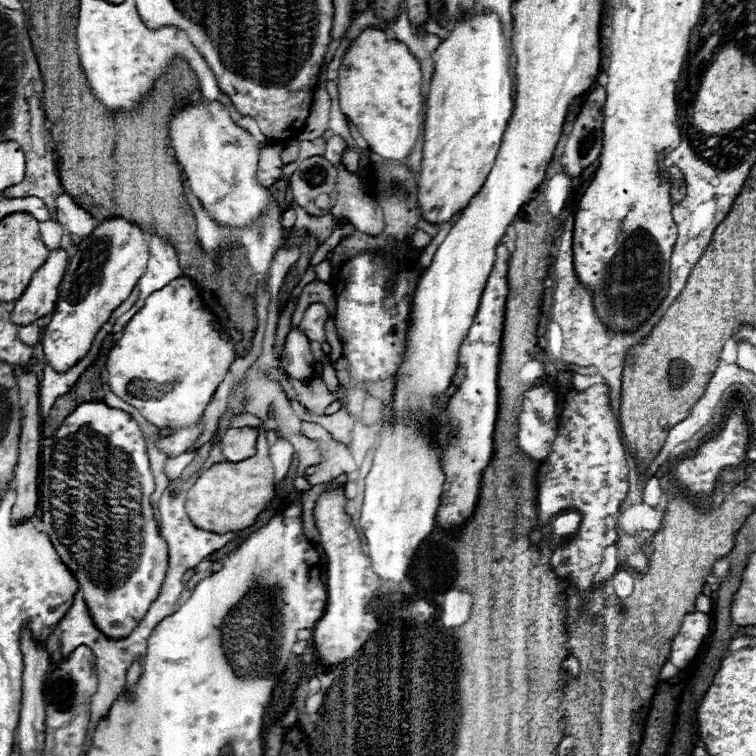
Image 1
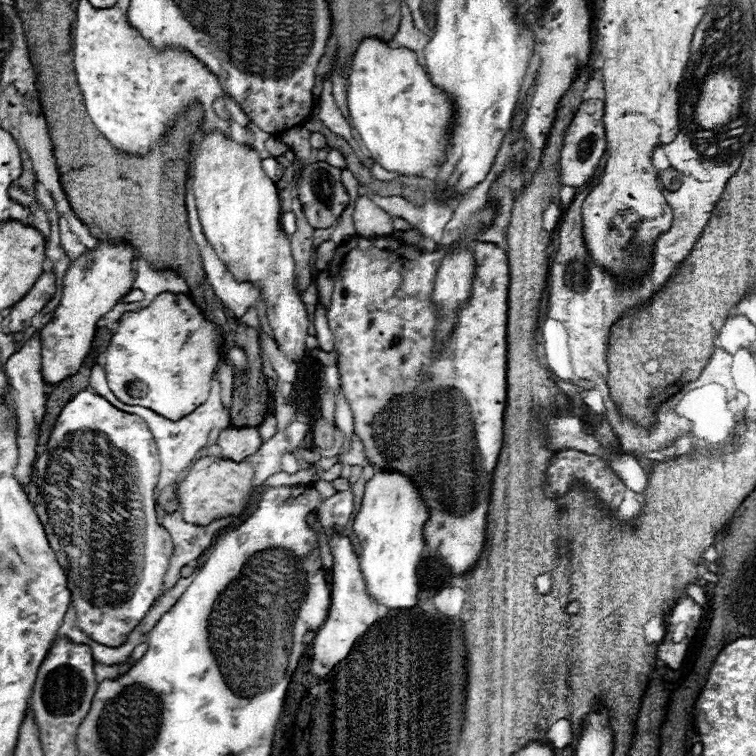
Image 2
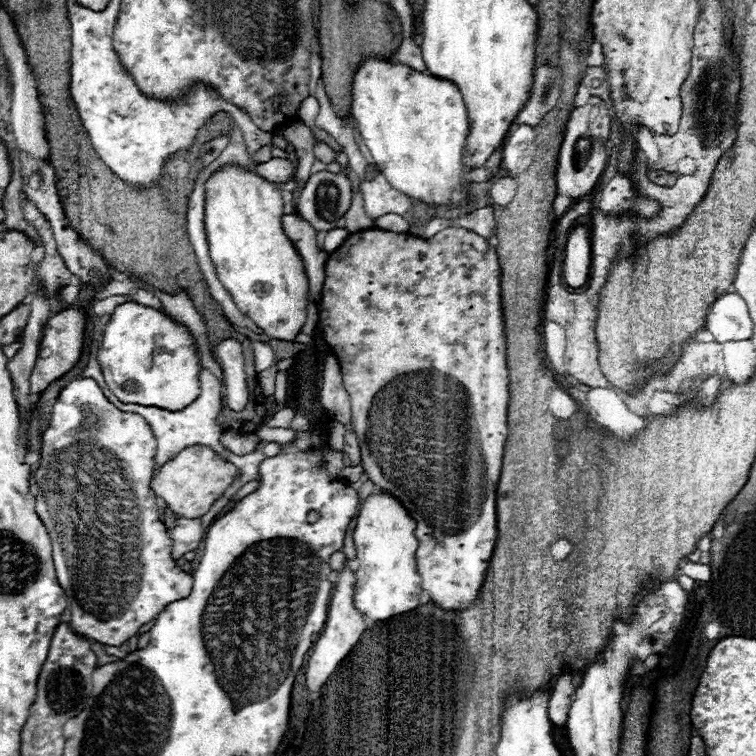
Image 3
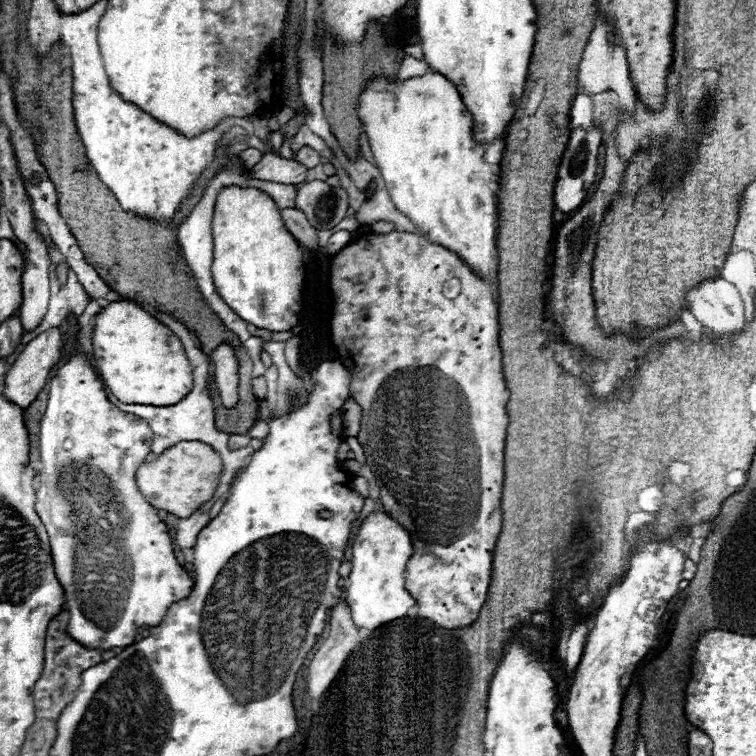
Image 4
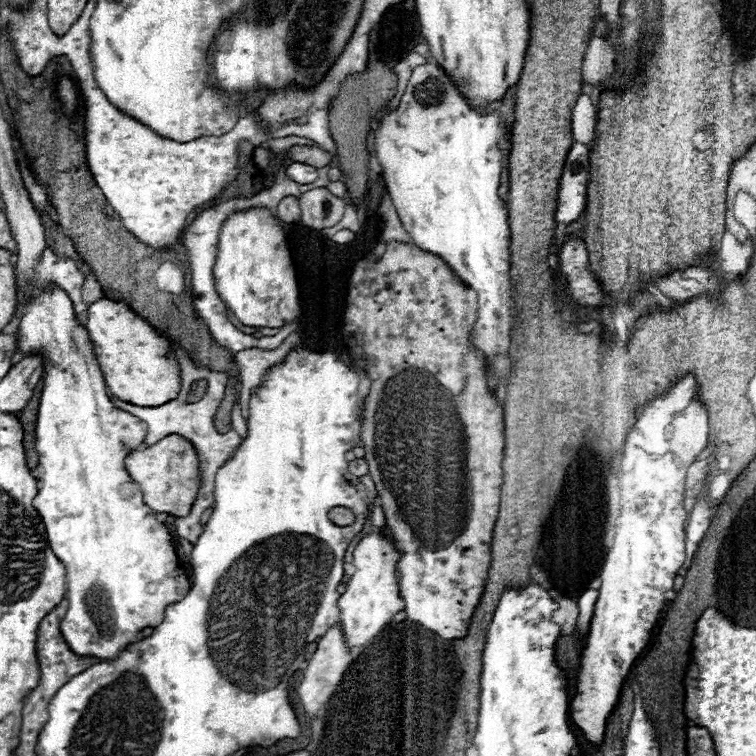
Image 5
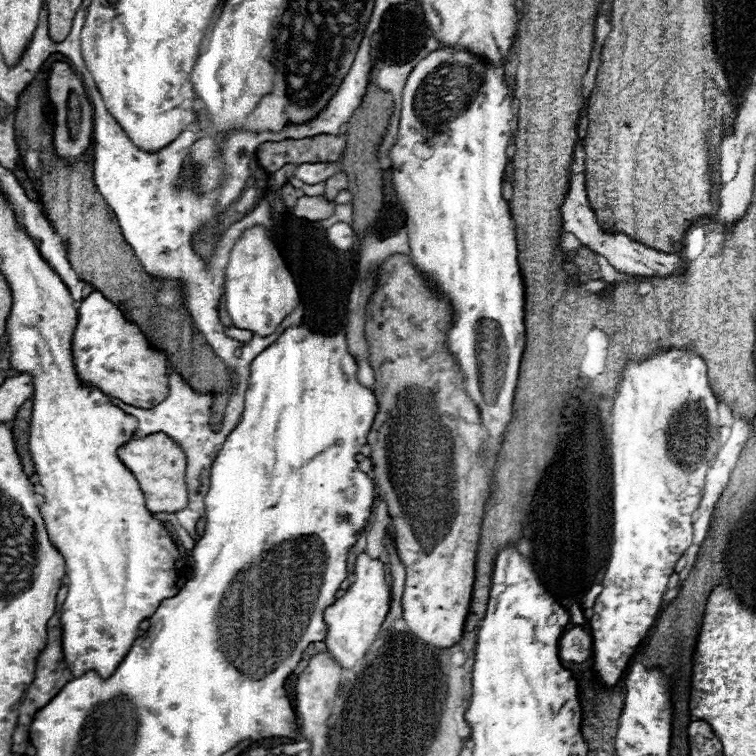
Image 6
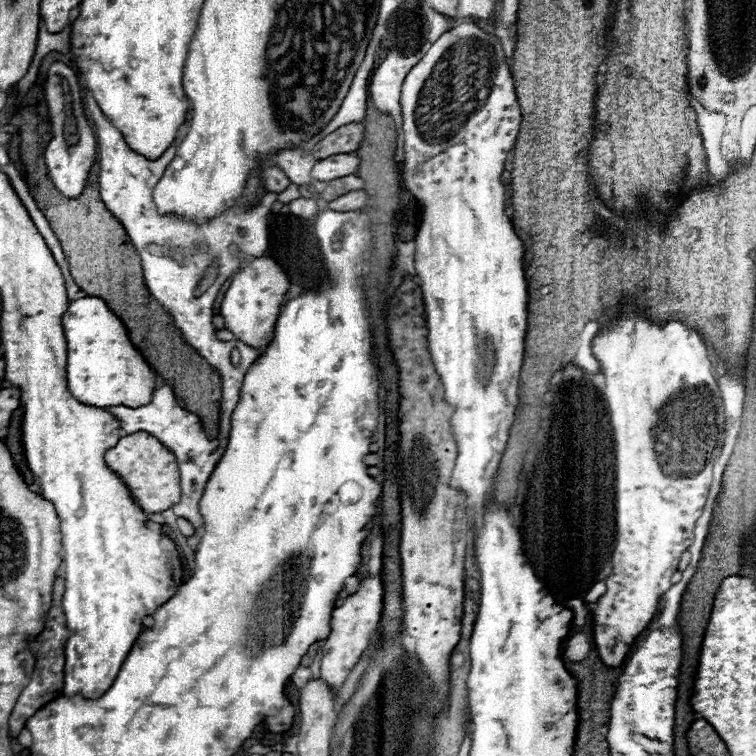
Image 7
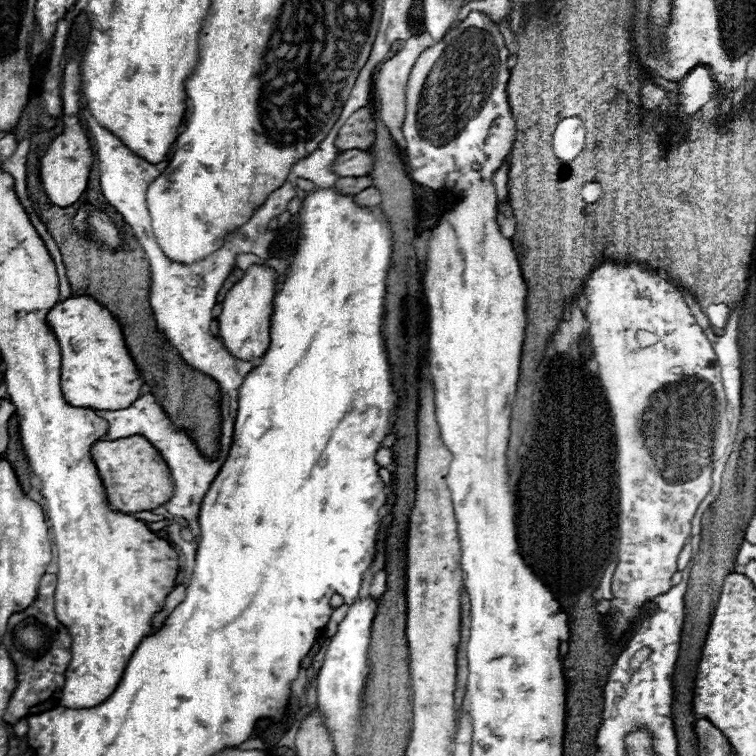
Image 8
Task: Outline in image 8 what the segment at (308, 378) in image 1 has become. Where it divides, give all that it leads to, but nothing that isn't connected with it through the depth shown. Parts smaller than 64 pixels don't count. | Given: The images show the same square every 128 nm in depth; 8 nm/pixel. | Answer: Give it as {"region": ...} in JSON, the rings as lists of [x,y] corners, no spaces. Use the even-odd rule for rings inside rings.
{"region":[[[268,266],[248,268],[244,278],[228,290],[222,302],[222,314],[218,316],[218,322],[220,322],[220,342],[222,346],[226,346],[226,350],[230,350],[230,354],[234,354],[234,358],[254,362],[264,356],[270,344],[270,314],[274,296],[276,296],[276,272]]]}

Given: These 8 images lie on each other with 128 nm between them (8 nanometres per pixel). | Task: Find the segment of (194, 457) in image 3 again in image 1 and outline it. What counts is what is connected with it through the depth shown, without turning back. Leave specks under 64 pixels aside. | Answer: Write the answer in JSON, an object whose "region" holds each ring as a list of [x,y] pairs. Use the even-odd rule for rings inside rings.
{"region":[[[258,428],[256,454],[242,462],[220,462],[210,466],[194,486],[188,490],[186,514],[194,522],[194,526],[210,532],[238,532],[256,522],[256,516],[270,504],[274,498],[274,482],[272,482],[272,460],[268,456],[268,440],[266,430]]]}

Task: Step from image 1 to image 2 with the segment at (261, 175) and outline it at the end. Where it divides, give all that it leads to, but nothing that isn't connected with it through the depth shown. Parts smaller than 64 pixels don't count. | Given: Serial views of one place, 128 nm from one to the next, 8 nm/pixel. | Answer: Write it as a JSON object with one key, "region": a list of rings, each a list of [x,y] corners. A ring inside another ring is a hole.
{"region":[[[266,158],[262,160],[262,170],[266,172],[266,176],[274,182],[278,182],[282,178],[282,174],[286,172],[286,168],[276,160],[276,158]]]}

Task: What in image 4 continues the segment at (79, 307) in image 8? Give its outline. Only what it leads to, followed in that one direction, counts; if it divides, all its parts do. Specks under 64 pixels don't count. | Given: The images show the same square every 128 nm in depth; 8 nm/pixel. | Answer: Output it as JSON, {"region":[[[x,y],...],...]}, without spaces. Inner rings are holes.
{"region":[[[132,300],[110,302],[94,316],[94,362],[104,384],[124,404],[172,406],[192,388],[192,368],[180,340]]]}

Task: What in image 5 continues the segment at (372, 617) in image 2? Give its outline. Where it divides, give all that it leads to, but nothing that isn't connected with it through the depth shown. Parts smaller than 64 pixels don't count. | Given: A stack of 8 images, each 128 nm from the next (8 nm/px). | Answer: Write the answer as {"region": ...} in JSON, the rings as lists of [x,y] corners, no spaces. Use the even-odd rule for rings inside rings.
{"region":[[[332,626],[318,642],[318,648],[312,656],[312,660],[308,662],[306,670],[304,670],[304,678],[298,686],[298,696],[300,696],[300,702],[302,702],[302,708],[304,708],[304,714],[306,718],[316,718],[318,712],[326,706],[326,702],[334,696],[342,676],[346,674],[348,666],[352,664],[350,660],[350,654],[348,654],[348,648],[346,648],[346,642],[344,642],[344,636],[342,636],[342,630],[340,626]]]}

